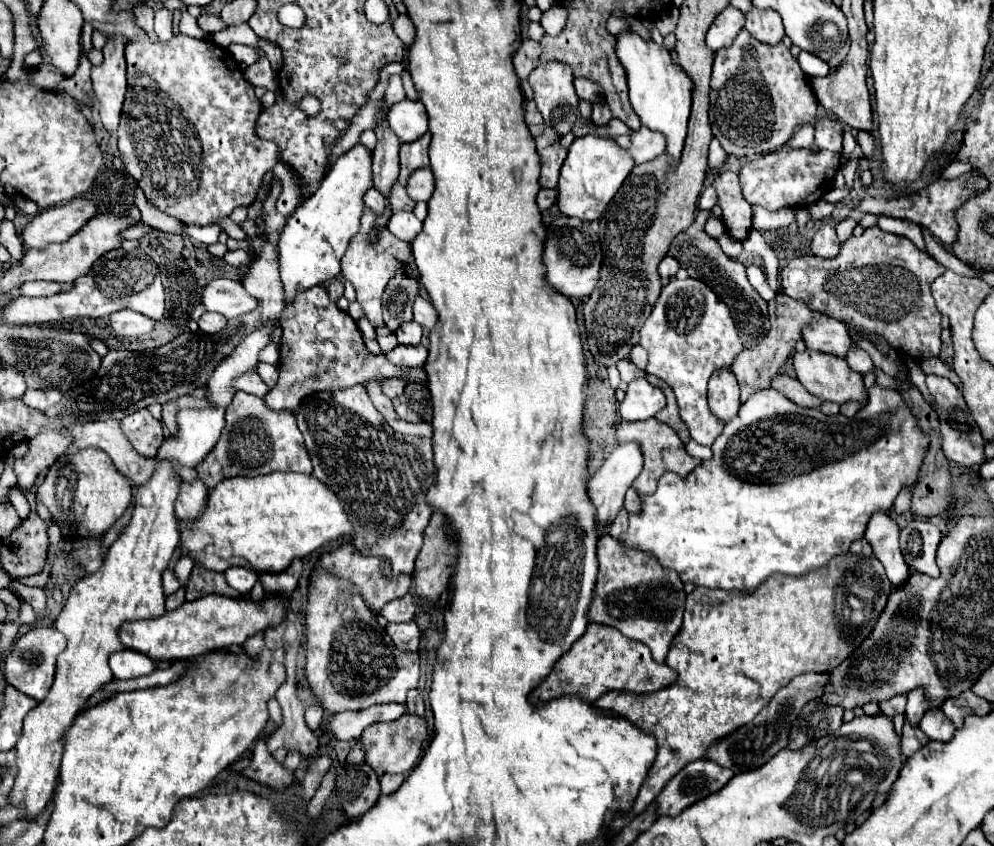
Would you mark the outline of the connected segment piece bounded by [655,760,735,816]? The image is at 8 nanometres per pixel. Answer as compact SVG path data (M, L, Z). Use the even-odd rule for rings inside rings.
M695 760L687 764L671 778L671 784L667 784L663 794L655 800L659 804L659 816L681 814L685 808L721 790L733 774L731 768L723 768L711 760Z

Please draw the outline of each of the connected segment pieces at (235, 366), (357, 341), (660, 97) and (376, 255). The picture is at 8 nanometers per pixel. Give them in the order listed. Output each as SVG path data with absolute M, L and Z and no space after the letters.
M267 320L249 332L239 346L213 370L205 384L207 408L187 408L177 414L177 430L169 434L155 460L157 468L153 476L137 486L133 498L133 512L125 524L119 538L111 544L103 566L95 574L87 574L77 580L71 588L71 594L55 620L55 628L67 636L67 648L59 654L55 682L43 702L27 712L23 734L17 742L17 776L15 786L9 794L11 806L25 804L25 822L31 822L41 814L55 790L55 778L59 774L59 734L67 730L67 724L85 708L87 700L107 682L113 680L113 672L107 664L109 654L123 650L119 646L119 636L115 630L119 622L133 622L139 618L155 618L165 610L165 594L161 586L161 574L169 566L171 554L179 544L179 524L175 518L175 500L181 490L181 476L175 470L175 464L195 468L207 458L215 448L219 434L225 426L225 408L235 396L233 382L247 374L255 372L259 364L259 352L271 342L271 330L279 324L277 320Z
M323 286L303 290L303 294L295 298L295 306L281 314L281 328L283 338L279 344L279 380L265 396L269 410L295 410L295 406L307 394L363 384L367 378L375 376L407 376L409 382L427 382L427 374L421 368L403 370L391 366L385 354L371 354L363 344L363 336L355 320L337 308Z
M621 32L617 36L617 56L627 72L629 82L629 100L633 110L637 112L643 126L649 130L657 130L665 136L665 156L671 160L671 168L681 160L685 136L687 136L687 120L691 110L691 80L683 74L683 70L671 60L671 54L657 46L653 40L643 40L635 32Z
M371 208L363 210L361 216L361 228L359 232L353 236L343 262L341 262L341 272L353 282L355 292L357 292L357 300L363 306L365 316L369 318L369 322L373 326L381 326L383 318L381 318L381 294L385 290L385 286L389 284L391 278L395 278L397 274L405 274L407 272L407 260L411 256L411 246L399 238L395 238L387 226L379 228L379 234L375 236L375 240L371 240L371 230L377 228L375 224L377 220L377 212L373 212Z

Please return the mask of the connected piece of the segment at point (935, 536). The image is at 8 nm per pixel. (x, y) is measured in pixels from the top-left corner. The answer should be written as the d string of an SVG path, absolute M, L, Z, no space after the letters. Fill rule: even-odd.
M911 520L901 530L901 552L911 568L925 572L929 576L939 576L935 564L935 550L941 542L941 532L931 522Z

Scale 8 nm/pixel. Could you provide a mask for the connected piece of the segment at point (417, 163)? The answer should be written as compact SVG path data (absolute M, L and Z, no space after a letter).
M427 132L425 136L421 136L415 142L401 144L401 154L399 154L401 156L401 172L399 172L399 182L401 184L407 182L407 178L413 170L429 166L429 154L427 154L429 140L431 140L431 134Z

